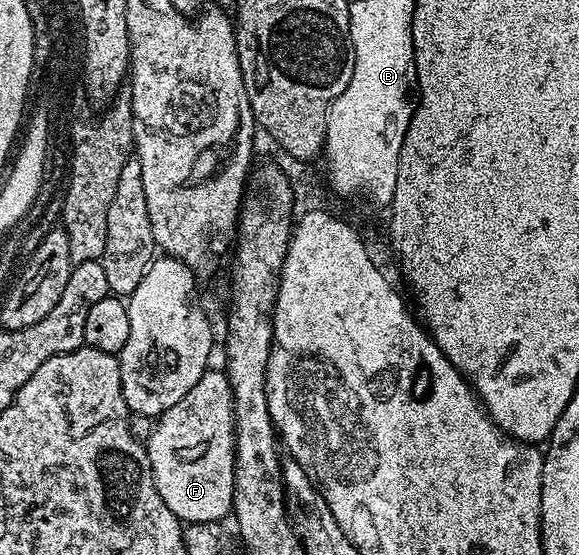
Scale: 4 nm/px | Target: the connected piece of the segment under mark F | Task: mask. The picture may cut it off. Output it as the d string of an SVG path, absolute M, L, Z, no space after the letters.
M208 371L180 403L168 407L153 425L154 430L150 438L145 438L144 444L156 491L160 491L160 499L164 499L168 511L172 511L179 521L195 525L218 523L221 517L229 518L234 507L234 404L232 387L225 372Z

